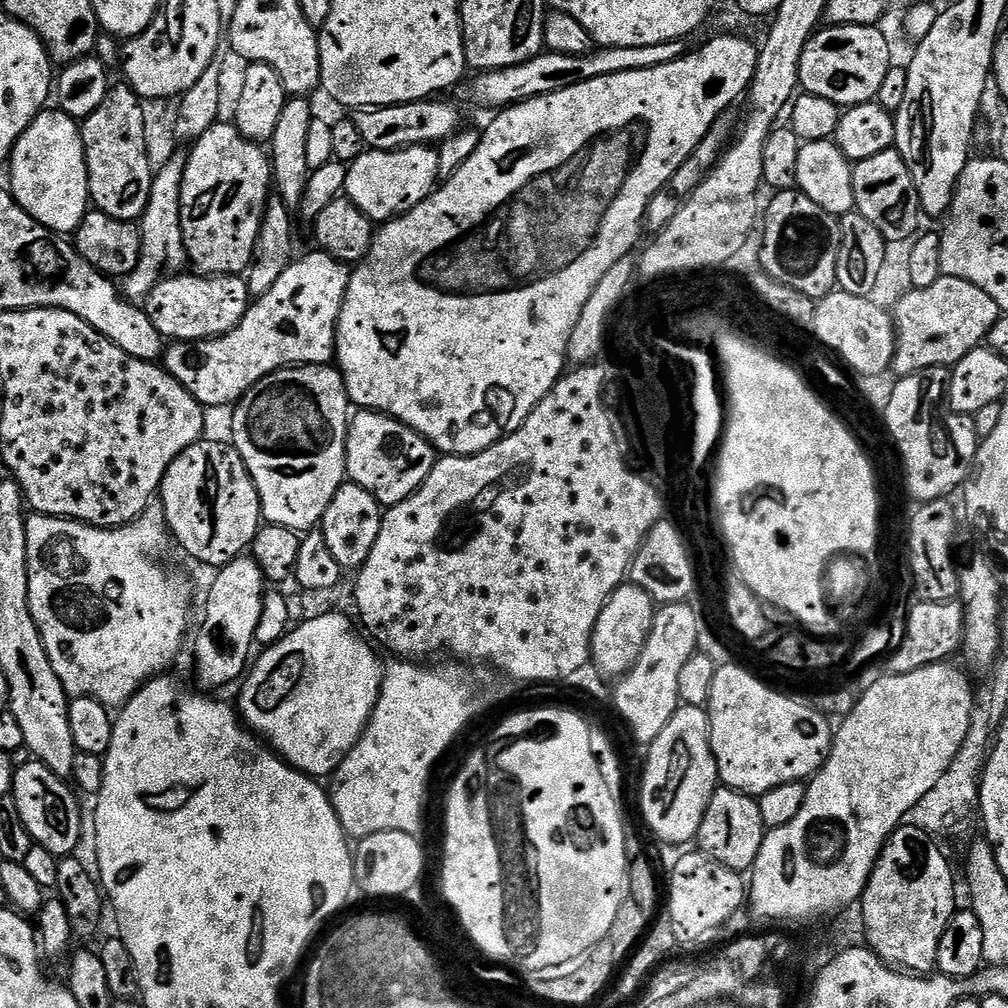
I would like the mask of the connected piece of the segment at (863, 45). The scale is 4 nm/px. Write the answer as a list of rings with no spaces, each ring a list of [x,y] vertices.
[[[834,24],[821,27],[806,42],[800,59],[799,87],[810,94],[818,94],[818,98],[830,98],[830,102],[841,106],[854,104],[871,104],[876,100],[878,90],[882,90],[882,81],[891,68],[890,50],[893,45],[880,33],[879,27],[867,24],[866,26],[846,26]]]

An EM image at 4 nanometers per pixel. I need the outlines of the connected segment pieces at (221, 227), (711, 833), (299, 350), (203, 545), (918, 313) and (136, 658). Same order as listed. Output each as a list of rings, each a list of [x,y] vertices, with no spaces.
[[[217,122],[209,126],[204,134],[196,138],[191,145],[192,152],[187,153],[188,161],[184,167],[184,177],[182,178],[182,186],[180,187],[180,217],[182,218],[182,234],[184,235],[184,251],[186,253],[187,263],[193,264],[195,271],[200,274],[207,274],[210,276],[230,276],[233,274],[240,274],[245,271],[252,263],[252,255],[254,254],[254,242],[258,238],[258,230],[260,229],[260,218],[262,215],[262,205],[266,199],[266,191],[264,187],[273,183],[272,179],[272,165],[270,163],[270,156],[267,151],[264,152],[259,143],[255,140],[248,140],[236,129],[235,123]]]
[[[717,787],[712,793],[704,810],[698,833],[698,848],[708,853],[727,868],[741,874],[747,873],[758,856],[766,829],[762,822],[759,803],[744,792],[735,792],[732,788]]]
[[[313,250],[309,256],[293,259],[274,282],[260,296],[255,297],[235,326],[224,336],[210,340],[172,342],[163,349],[162,366],[205,409],[220,408],[223,404],[235,405],[250,386],[254,386],[271,372],[302,364],[331,365],[334,360],[336,319],[340,316],[341,302],[350,275],[347,263],[335,260],[325,252]]]
[[[208,439],[197,440],[170,462],[158,489],[158,504],[160,500],[169,530],[194,559],[223,566],[239,557],[261,528],[260,499],[235,447]]]
[[[941,275],[934,286],[908,290],[897,302],[896,312],[894,308],[896,351],[892,355],[891,371],[902,377],[958,363],[970,350],[987,341],[988,332],[1001,314],[986,290],[962,278]]]
[[[32,514],[27,517],[26,526],[26,558],[28,559],[28,605],[30,614],[40,631],[46,654],[54,666],[54,674],[62,682],[64,691],[69,697],[85,696],[101,700],[109,706],[122,706],[132,699],[135,692],[140,691],[142,684],[147,684],[153,678],[167,673],[168,667],[176,660],[180,647],[184,644],[184,635],[188,632],[188,615],[192,612],[192,596],[188,593],[188,584],[180,576],[168,576],[168,572],[152,555],[160,544],[160,532],[156,524],[144,514],[130,524],[121,528],[96,528],[93,524],[81,524],[78,520],[65,520],[59,516],[41,516]]]

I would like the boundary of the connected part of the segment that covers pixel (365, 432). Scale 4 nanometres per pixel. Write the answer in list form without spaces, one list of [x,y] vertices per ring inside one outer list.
[[[356,410],[351,413],[348,432],[344,435],[344,466],[346,476],[351,483],[362,486],[381,506],[391,506],[402,502],[412,492],[420,489],[420,484],[435,466],[438,453],[432,443],[422,434],[418,434],[401,420],[387,416],[385,412]]]

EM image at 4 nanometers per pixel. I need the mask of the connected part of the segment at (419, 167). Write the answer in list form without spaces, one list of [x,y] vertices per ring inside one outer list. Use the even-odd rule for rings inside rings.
[[[410,144],[404,148],[391,148],[388,152],[386,150],[365,150],[357,160],[353,160],[351,164],[347,165],[344,174],[344,187],[342,189],[343,195],[347,199],[354,202],[354,206],[358,206],[358,210],[362,210],[362,214],[366,214],[368,219],[373,222],[387,222],[394,216],[399,216],[400,213],[408,211],[413,208],[415,204],[421,204],[431,192],[437,187],[438,177],[440,176],[440,167],[438,166],[438,158],[440,157],[439,151],[435,147],[427,144]]]

